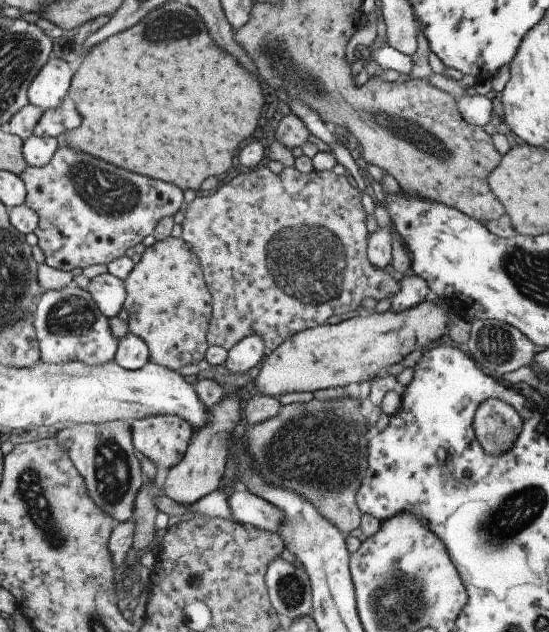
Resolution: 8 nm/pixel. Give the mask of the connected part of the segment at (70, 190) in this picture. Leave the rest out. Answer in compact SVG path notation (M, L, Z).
M68 145L58 147L49 163L41 167L26 165L18 176L26 191L24 204L38 217L32 232L37 237L37 247L43 252L44 263L62 272L69 272L77 267L82 269L94 263L108 264L121 257L126 249L141 243L160 219L172 217L185 204L182 191L176 185L123 171L101 159L95 159L81 151L73 151Z

